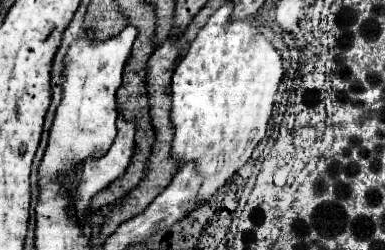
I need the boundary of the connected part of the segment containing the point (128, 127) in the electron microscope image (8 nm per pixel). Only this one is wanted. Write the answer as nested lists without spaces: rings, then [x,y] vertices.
[[[123,117],[117,119],[117,137],[107,151],[105,157],[101,159],[87,159],[83,165],[81,181],[77,187],[75,195],[75,209],[77,217],[81,221],[89,219],[89,201],[93,195],[97,195],[101,189],[105,189],[111,181],[121,177],[133,157],[133,147],[135,147],[135,125],[125,121]]]

